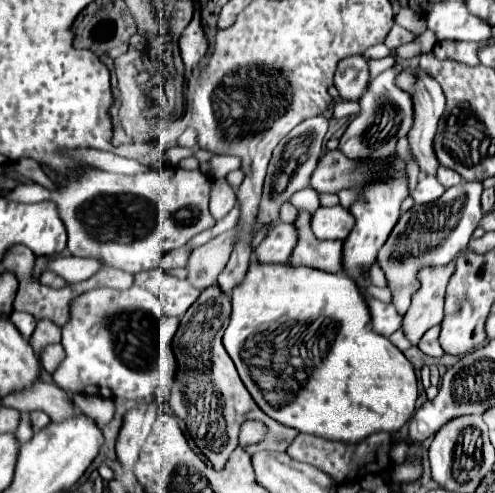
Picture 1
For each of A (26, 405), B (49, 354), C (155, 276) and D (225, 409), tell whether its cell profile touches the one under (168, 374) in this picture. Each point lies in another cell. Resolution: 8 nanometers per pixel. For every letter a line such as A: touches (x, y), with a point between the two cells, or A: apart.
A: touches (61, 387)
B: touches (62, 358)
C: touches (148, 290)
D: touches (177, 368)

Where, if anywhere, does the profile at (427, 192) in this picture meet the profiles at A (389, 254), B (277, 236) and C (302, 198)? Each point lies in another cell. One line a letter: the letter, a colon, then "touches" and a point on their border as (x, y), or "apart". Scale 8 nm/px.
A: touches (430, 202)
B: apart
C: apart

